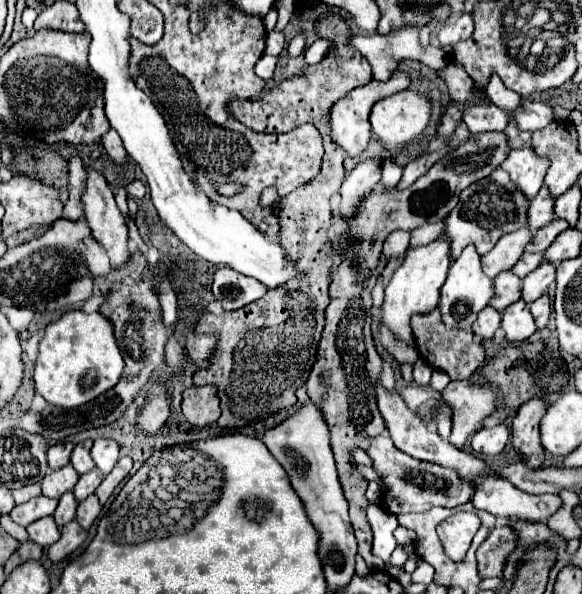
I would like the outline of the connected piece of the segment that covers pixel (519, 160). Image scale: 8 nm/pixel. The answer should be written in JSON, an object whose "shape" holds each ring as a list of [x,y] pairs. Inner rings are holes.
{"shape":[[[526,147],[526,149],[510,151],[508,159],[500,167],[508,171],[510,179],[526,195],[526,199],[532,199],[542,187],[542,181],[548,169],[548,159],[542,159],[542,157],[538,159],[532,147]]]}

